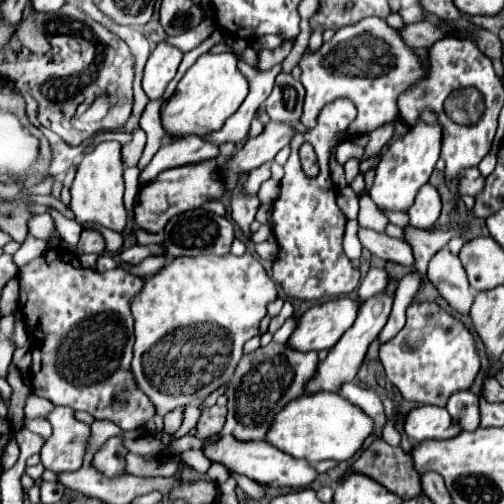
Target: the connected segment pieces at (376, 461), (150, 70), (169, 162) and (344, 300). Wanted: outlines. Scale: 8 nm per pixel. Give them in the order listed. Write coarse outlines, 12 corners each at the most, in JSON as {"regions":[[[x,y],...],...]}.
{"regions":[[[375,439],[351,469],[405,501],[423,495],[405,451]],[[161,41],[147,59],[143,91],[163,95],[183,53]],[[201,137],[161,145],[139,183],[165,169],[217,159],[219,145]],[[339,297],[297,319],[287,345],[331,349],[353,325],[359,301]]]}

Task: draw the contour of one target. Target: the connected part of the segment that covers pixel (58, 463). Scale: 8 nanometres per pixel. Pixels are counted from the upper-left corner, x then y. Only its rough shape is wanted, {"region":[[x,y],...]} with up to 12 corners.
{"region":[[69,407],[47,415],[53,432],[41,449],[45,469],[77,471],[89,425]]}

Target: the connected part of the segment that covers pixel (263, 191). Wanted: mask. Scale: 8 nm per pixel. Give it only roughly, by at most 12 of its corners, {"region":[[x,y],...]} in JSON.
{"region":[[273,179],[261,183],[259,201],[271,203],[279,195],[279,183]]}

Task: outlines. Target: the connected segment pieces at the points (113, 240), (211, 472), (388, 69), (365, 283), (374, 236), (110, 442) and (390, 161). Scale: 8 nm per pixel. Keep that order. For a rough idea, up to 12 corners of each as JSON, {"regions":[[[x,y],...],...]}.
{"regions":[[[84,224],[85,229],[98,230],[107,241],[107,253],[115,255],[123,245],[117,231],[98,224]],[[212,463],[206,475],[218,485],[230,477],[223,464]],[[379,17],[339,29],[299,67],[301,123],[339,97],[341,139],[399,117],[427,65]],[[369,269],[359,283],[359,301],[387,287],[383,269]],[[359,229],[365,249],[409,269],[413,251],[405,241],[373,229]],[[111,437],[93,455],[93,467],[113,479],[125,475],[127,447]],[[423,111],[375,169],[371,199],[407,211],[439,161],[437,115]]]}

